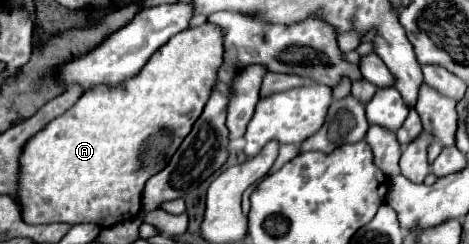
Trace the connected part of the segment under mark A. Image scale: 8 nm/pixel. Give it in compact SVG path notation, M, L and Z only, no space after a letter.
M204 22L202 26L196 28L188 28L186 32L180 32L178 36L172 36L162 48L158 48L158 52L154 52L154 56L144 64L144 68L138 72L138 76L132 76L130 80L118 84L118 86L108 86L108 84L98 84L94 88L90 88L90 92L86 92L66 114L62 114L60 118L52 120L44 130L40 130L22 150L22 158L20 158L20 206L22 206L22 218L24 222L30 224L52 224L52 222L70 222L70 224L82 224L82 222L90 222L90 224L98 224L106 228L122 222L122 220L130 220L140 212L140 192L144 190L144 184L150 176L154 176L156 172L160 172L166 162L170 162L172 154L178 150L178 146L182 144L182 140L190 134L194 122L198 120L198 116L202 114L216 82L218 82L218 68L222 66L222 54L224 54L224 42L222 42L222 32L216 24L212 22Z

